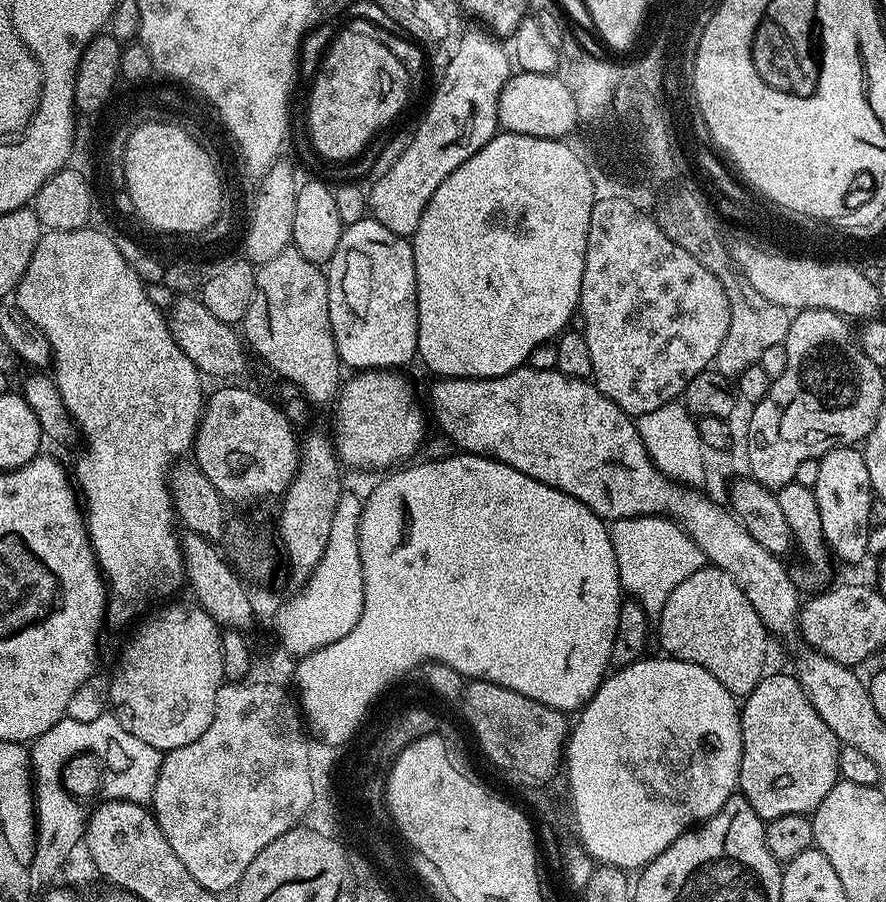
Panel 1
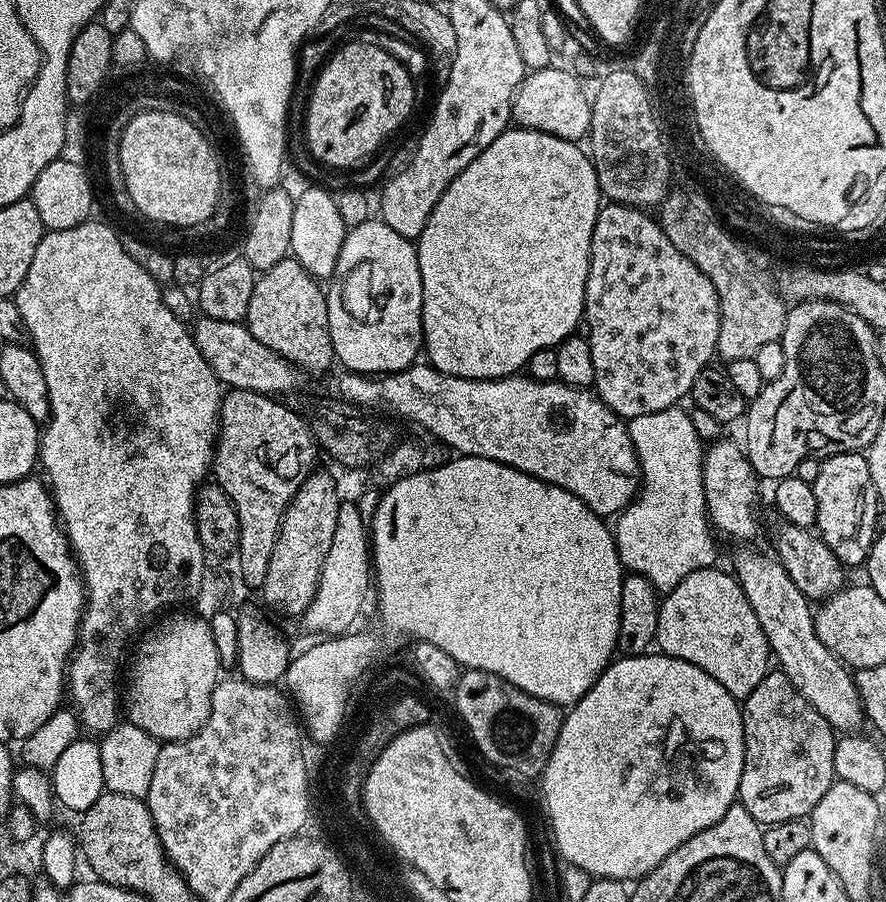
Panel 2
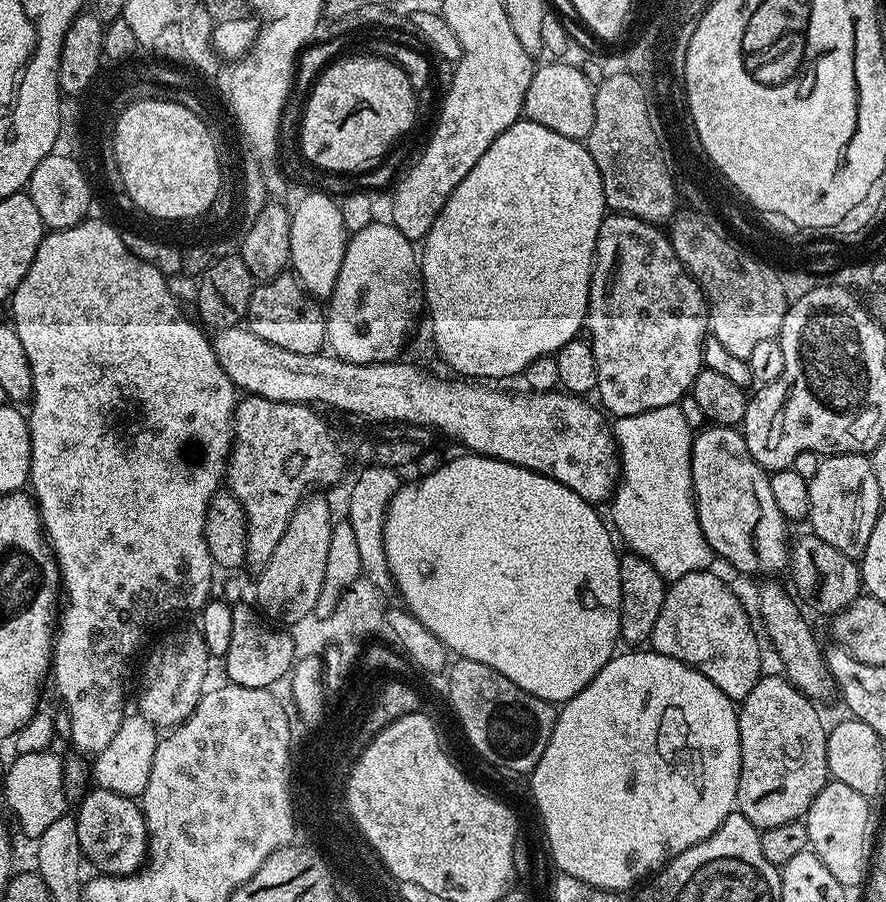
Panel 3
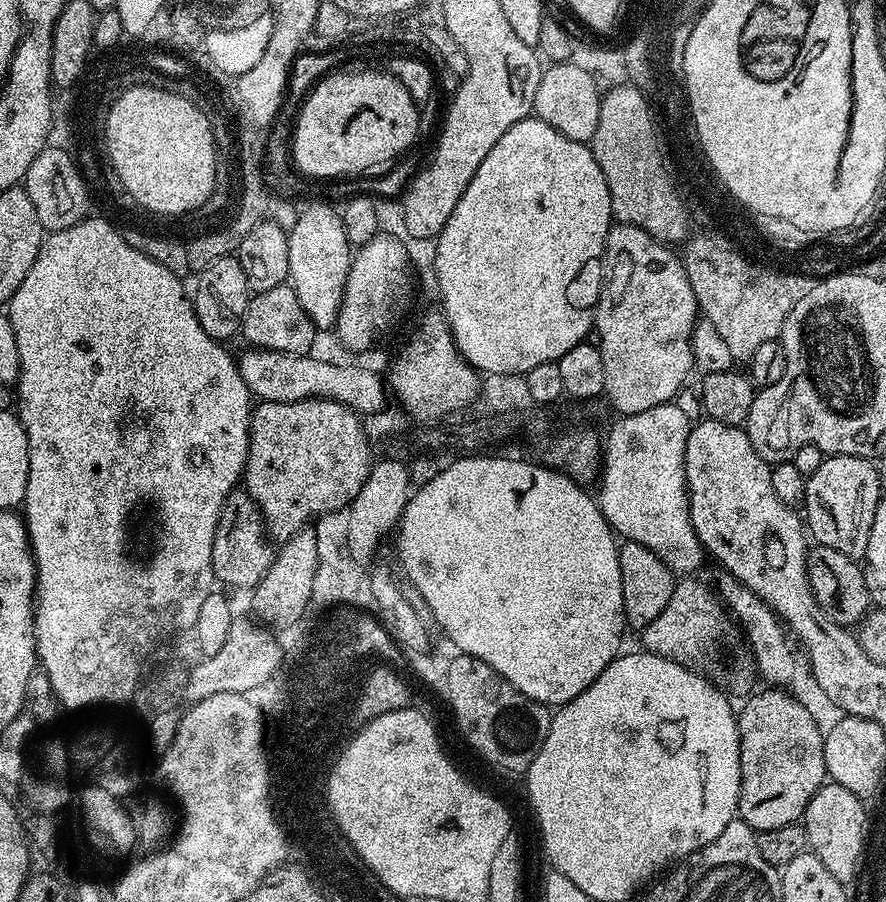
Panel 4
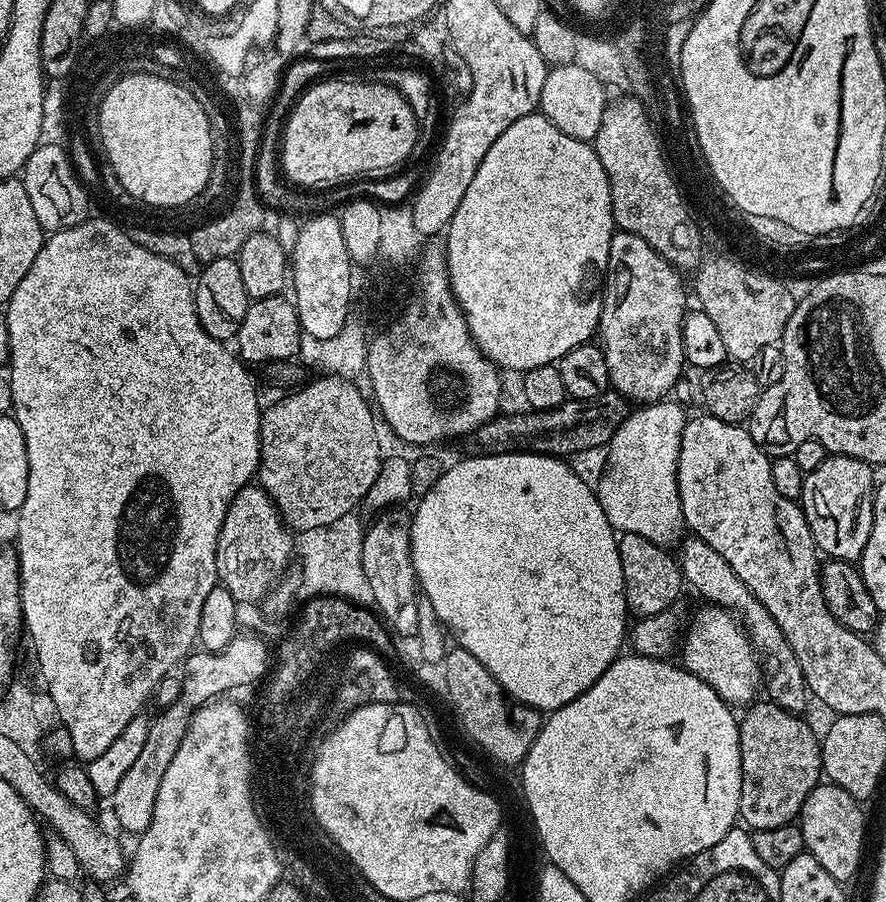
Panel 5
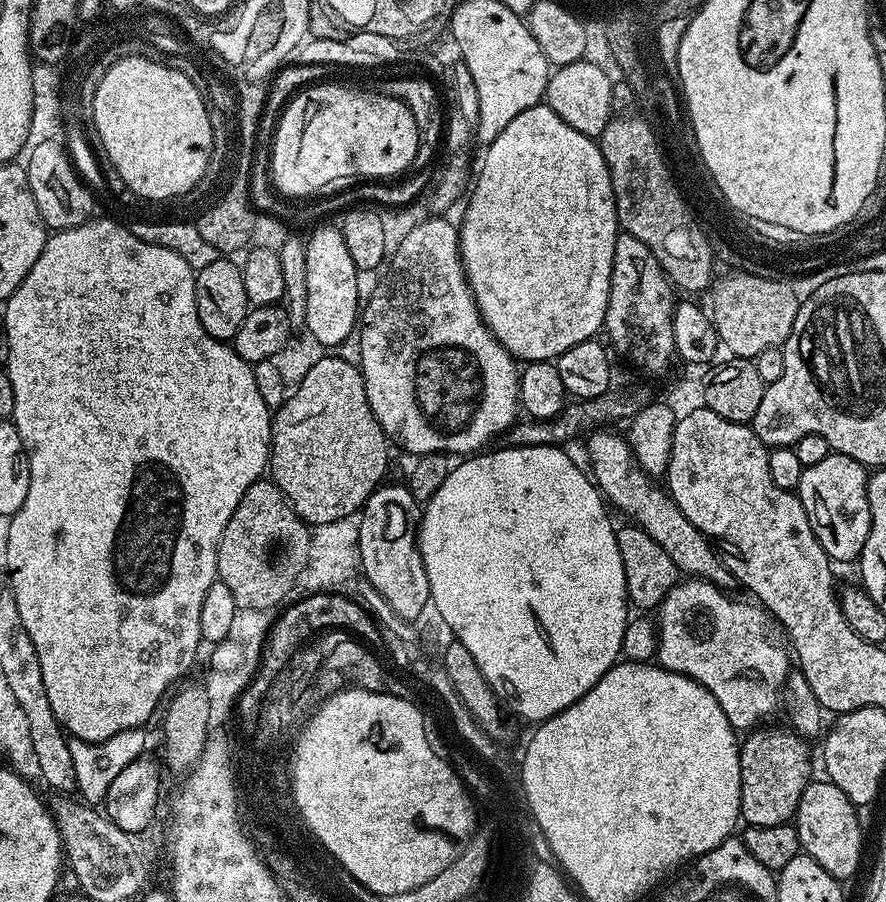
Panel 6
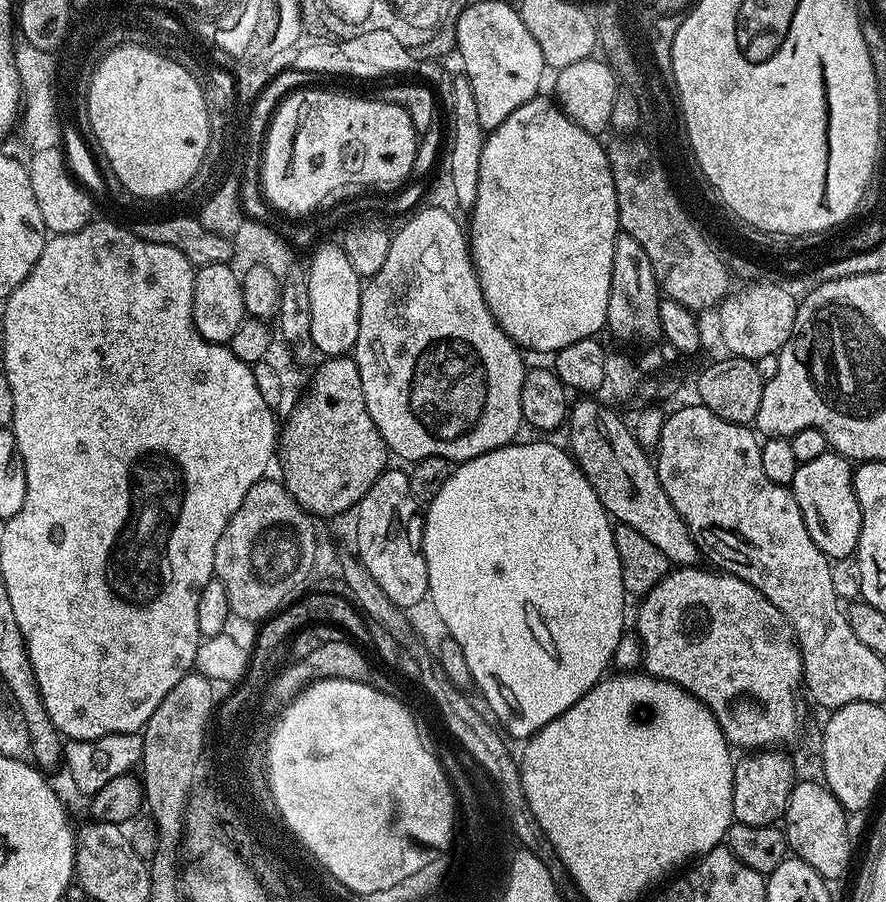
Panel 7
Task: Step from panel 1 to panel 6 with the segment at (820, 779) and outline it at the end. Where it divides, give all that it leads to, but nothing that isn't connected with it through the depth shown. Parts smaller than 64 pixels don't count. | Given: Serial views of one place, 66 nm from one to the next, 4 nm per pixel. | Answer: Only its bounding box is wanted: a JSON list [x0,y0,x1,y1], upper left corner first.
[740,726,813,826]

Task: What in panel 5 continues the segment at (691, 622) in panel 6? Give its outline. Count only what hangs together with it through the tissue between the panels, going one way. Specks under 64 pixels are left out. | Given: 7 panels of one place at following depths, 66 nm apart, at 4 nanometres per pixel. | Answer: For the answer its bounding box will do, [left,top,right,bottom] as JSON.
[678,606,762,706]

